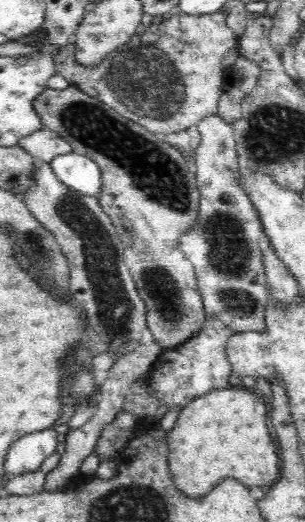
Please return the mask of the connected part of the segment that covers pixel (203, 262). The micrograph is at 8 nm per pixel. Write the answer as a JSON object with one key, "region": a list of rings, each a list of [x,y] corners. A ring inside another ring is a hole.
{"region":[[[217,111],[205,115],[196,126],[201,139],[195,157],[199,211],[196,223],[180,236],[179,246],[193,263],[205,318],[194,337],[165,349],[149,370],[154,395],[166,402],[168,410],[182,409],[198,396],[229,386],[231,365],[225,343],[238,332],[266,331],[266,311],[271,297],[262,251],[265,231],[258,213],[238,184],[234,126]]]}

